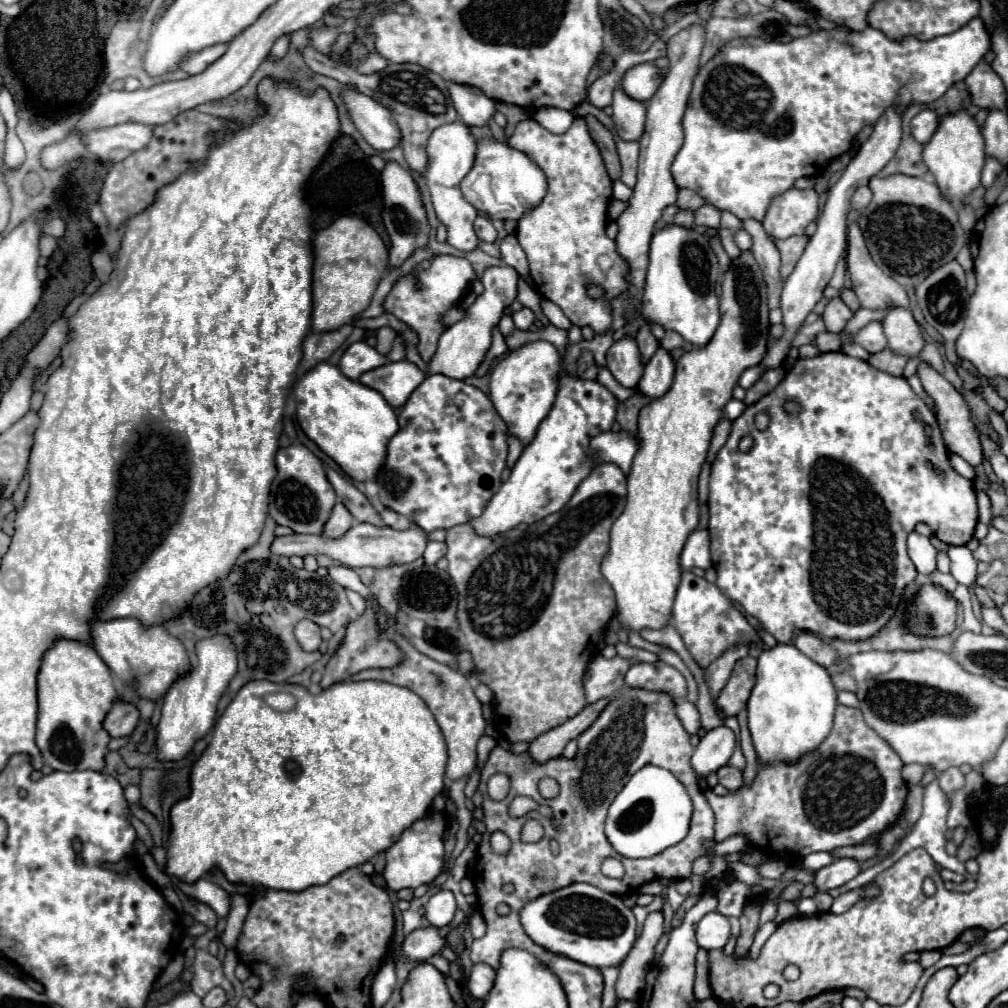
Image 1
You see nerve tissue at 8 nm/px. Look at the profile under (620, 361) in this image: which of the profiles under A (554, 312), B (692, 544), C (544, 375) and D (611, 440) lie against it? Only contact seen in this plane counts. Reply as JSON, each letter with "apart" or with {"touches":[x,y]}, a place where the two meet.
{"A":"apart","B":"apart","C":"apart","D":"apart"}

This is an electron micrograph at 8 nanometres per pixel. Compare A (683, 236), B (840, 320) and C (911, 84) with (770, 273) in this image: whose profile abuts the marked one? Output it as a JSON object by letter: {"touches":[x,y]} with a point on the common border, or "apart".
{"A":"apart","B":"apart","C":{"touches":[753,219]}}

